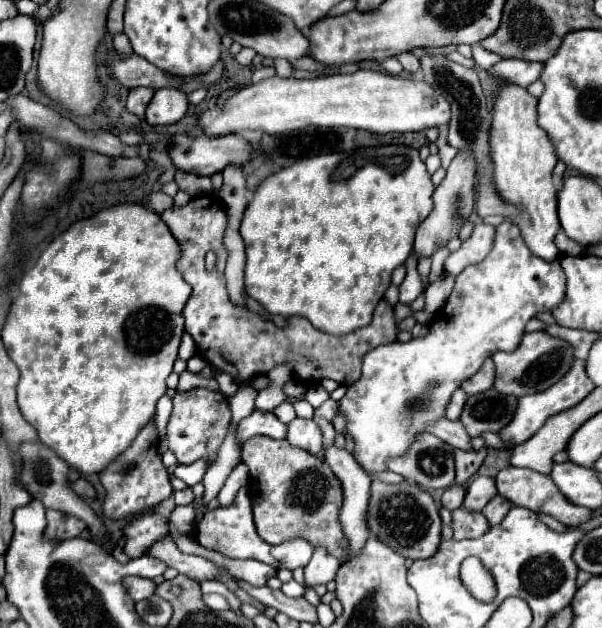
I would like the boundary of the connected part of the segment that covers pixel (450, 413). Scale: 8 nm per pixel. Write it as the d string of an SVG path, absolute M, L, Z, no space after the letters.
M457 388L455 394L451 396L451 402L449 402L447 410L445 410L445 418L447 418L447 420L459 420L459 414L461 414L461 410L463 410L465 400L467 400L467 394L465 394L461 388Z

